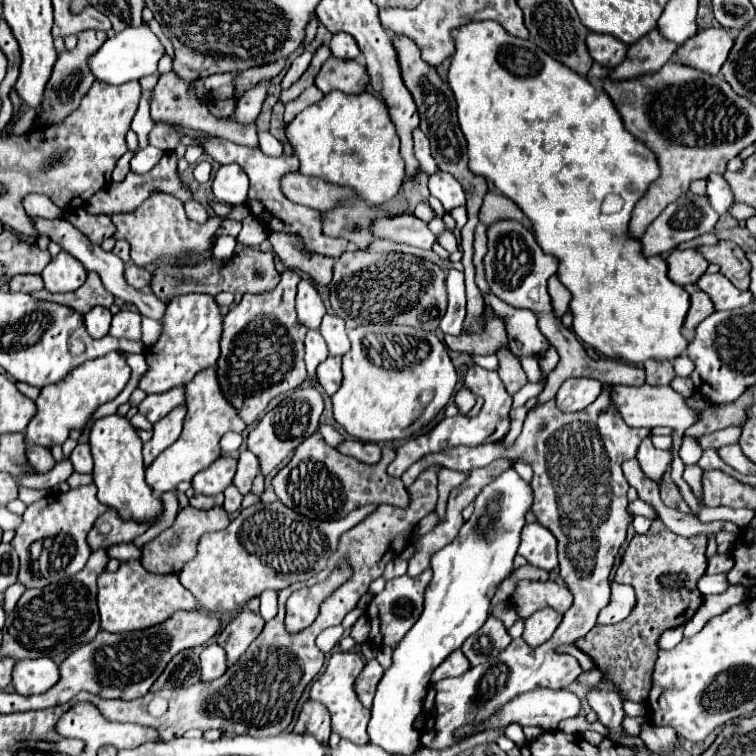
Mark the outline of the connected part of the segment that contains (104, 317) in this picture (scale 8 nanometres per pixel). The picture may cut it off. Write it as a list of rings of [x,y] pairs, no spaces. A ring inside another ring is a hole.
[[[94,307],[92,311],[88,311],[88,313],[84,315],[84,319],[86,319],[88,335],[90,335],[92,339],[100,339],[100,337],[108,335],[110,321],[112,321],[110,309],[106,309],[106,307]]]

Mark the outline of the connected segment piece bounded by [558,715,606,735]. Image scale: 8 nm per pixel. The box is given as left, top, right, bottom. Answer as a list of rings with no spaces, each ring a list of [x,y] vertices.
[[[581,715],[562,720],[559,723],[558,729],[567,734],[583,734],[586,730],[593,730],[606,735],[606,729],[600,725],[600,721],[590,724]]]

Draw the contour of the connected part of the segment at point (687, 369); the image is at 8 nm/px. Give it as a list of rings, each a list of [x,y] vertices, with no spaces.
[[[680,355],[680,357],[674,359],[674,371],[676,371],[676,375],[690,377],[692,369],[694,369],[694,365],[692,365],[692,361],[686,355]]]

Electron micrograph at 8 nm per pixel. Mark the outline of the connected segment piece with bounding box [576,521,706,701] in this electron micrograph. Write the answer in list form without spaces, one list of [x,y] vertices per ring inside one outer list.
[[[652,521],[652,527],[644,535],[634,535],[622,563],[614,575],[614,581],[628,583],[636,591],[636,607],[632,613],[610,627],[596,625],[586,637],[576,641],[576,647],[588,653],[600,671],[606,675],[606,683],[620,689],[626,701],[646,701],[650,691],[650,675],[658,657],[656,641],[662,631],[684,625],[700,607],[702,595],[696,589],[696,581],[706,571],[706,537],[680,537],[664,527],[660,521]]]

